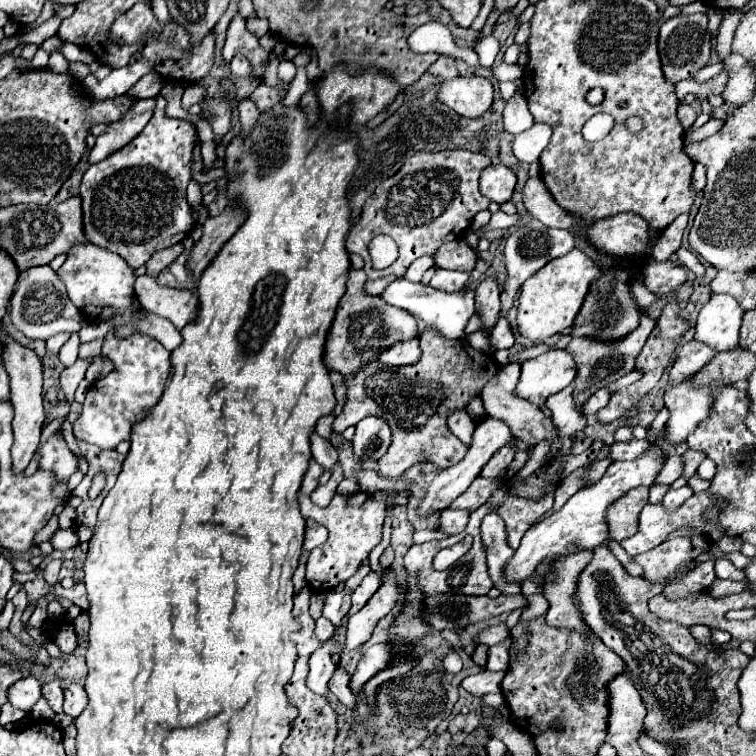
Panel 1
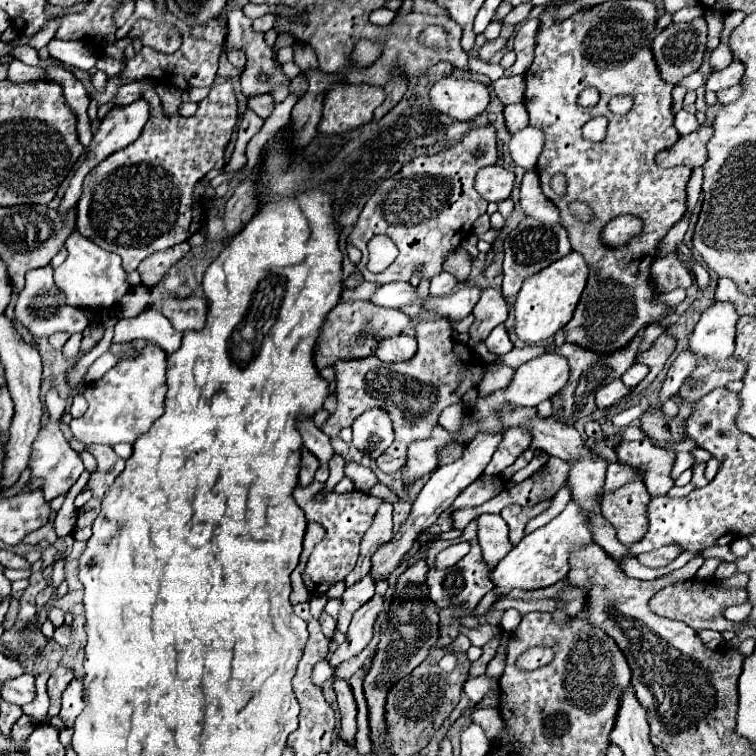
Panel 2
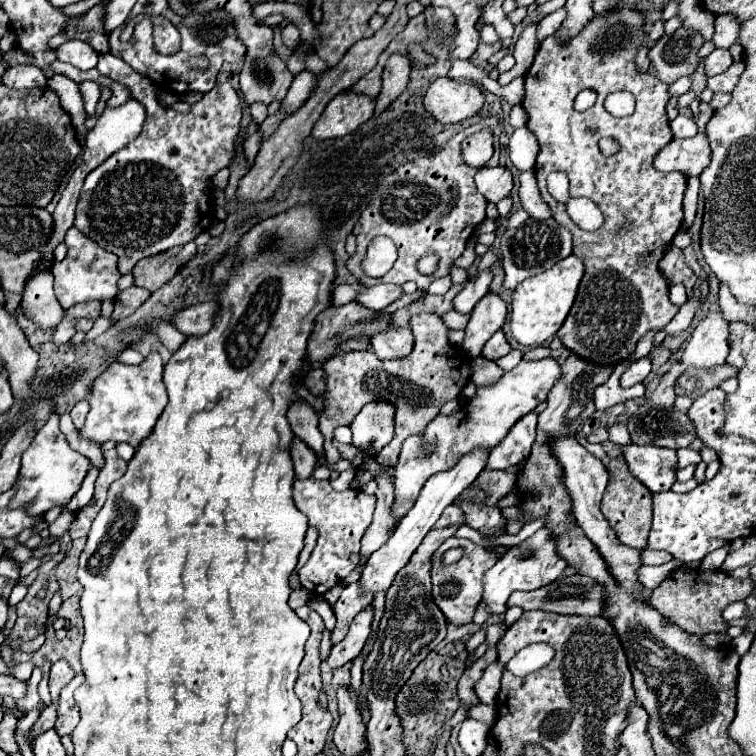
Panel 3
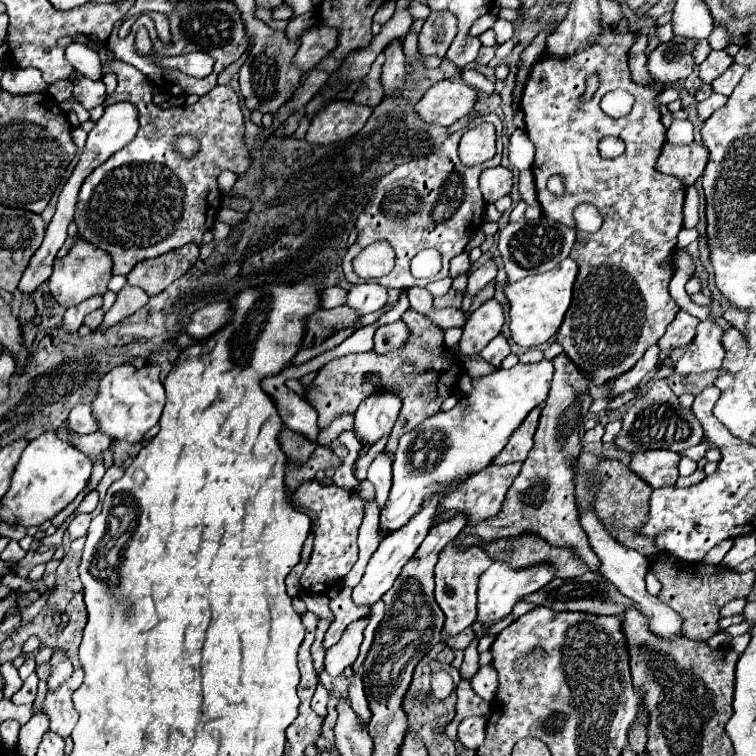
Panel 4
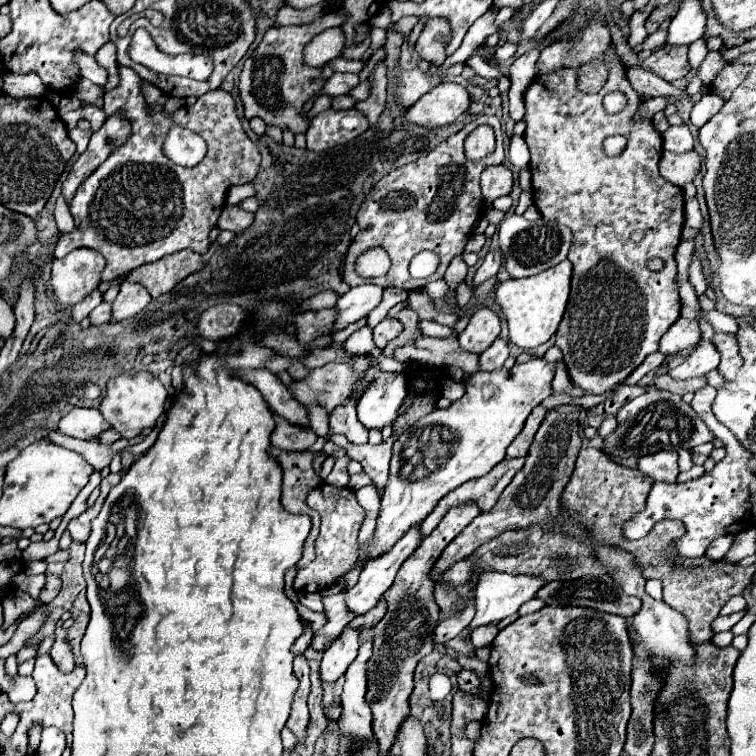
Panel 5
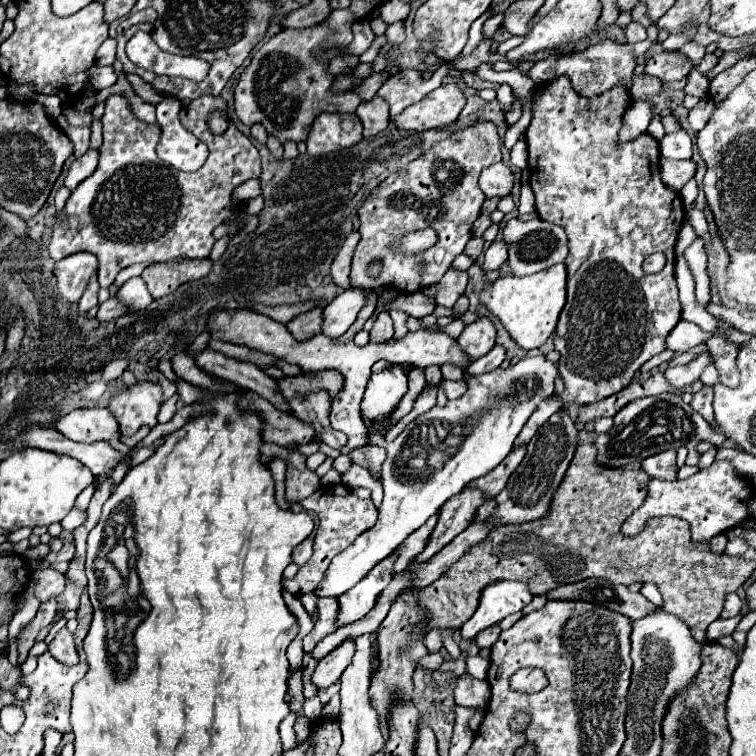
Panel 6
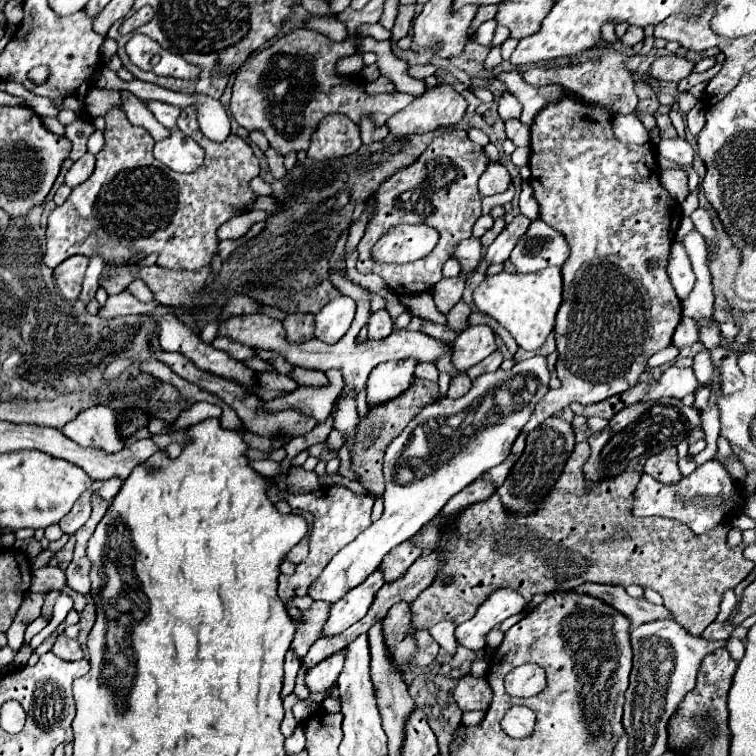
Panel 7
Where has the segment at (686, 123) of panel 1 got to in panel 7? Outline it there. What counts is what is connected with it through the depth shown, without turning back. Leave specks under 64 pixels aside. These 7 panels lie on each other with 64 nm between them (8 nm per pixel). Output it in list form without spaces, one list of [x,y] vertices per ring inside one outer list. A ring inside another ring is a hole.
[[[662,138],[660,144],[658,144],[658,154],[672,160],[672,162],[678,162],[678,164],[692,164],[692,158],[694,158],[694,150],[690,146],[690,142],[686,138]]]

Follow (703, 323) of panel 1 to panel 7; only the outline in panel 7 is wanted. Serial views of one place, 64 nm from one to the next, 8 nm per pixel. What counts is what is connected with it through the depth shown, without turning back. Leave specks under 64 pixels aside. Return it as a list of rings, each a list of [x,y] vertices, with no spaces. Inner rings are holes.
[[[668,366],[660,380],[658,386],[654,386],[648,396],[644,396],[642,400],[660,400],[660,398],[684,398],[686,394],[694,392],[698,386],[696,374],[692,368],[678,368],[678,366]]]

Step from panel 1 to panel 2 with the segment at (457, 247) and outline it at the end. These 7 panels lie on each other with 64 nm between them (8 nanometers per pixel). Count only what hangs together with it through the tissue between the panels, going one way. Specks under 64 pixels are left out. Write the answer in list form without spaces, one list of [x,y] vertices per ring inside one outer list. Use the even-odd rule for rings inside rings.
[[[460,246],[456,252],[452,252],[452,256],[448,256],[448,260],[444,260],[444,270],[448,270],[450,274],[454,274],[460,280],[466,280],[470,276],[472,262],[474,262],[474,258],[470,256],[470,252]]]

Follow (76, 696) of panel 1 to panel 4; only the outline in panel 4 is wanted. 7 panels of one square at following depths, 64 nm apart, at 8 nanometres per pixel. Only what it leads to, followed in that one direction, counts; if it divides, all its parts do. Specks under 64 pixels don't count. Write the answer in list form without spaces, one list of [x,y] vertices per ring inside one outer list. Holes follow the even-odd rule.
[[[76,670],[56,692],[48,692],[46,696],[46,704],[42,712],[50,716],[50,730],[54,730],[56,734],[68,736],[76,726],[78,712],[72,702],[72,692],[82,684],[82,680],[84,680],[84,672]]]

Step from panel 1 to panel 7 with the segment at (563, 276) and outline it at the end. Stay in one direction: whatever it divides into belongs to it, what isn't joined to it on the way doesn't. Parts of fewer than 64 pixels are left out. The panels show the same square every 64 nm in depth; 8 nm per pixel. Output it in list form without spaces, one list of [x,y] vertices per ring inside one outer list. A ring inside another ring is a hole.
[[[552,266],[536,274],[500,272],[496,276],[486,276],[474,290],[474,304],[504,326],[520,348],[536,350],[554,330],[554,318],[562,304],[562,272],[558,266]]]

